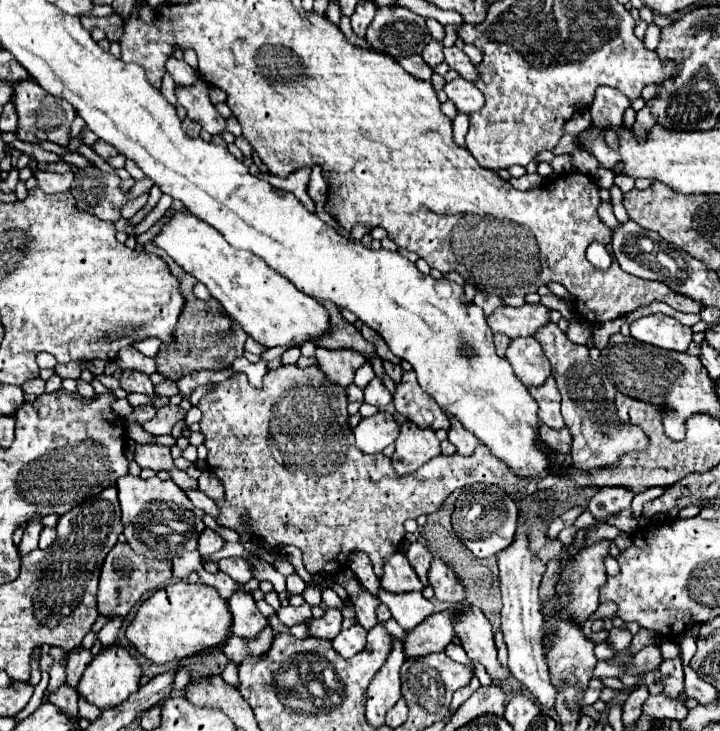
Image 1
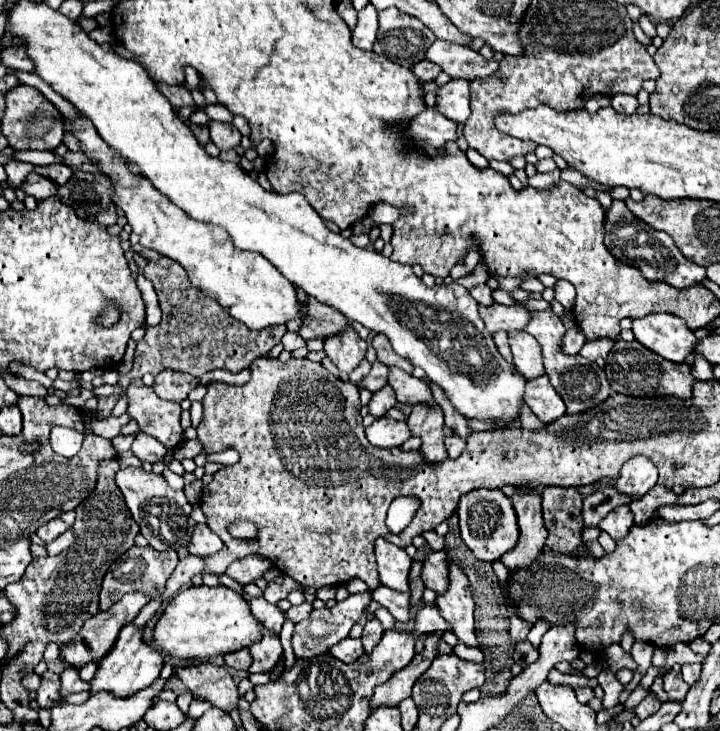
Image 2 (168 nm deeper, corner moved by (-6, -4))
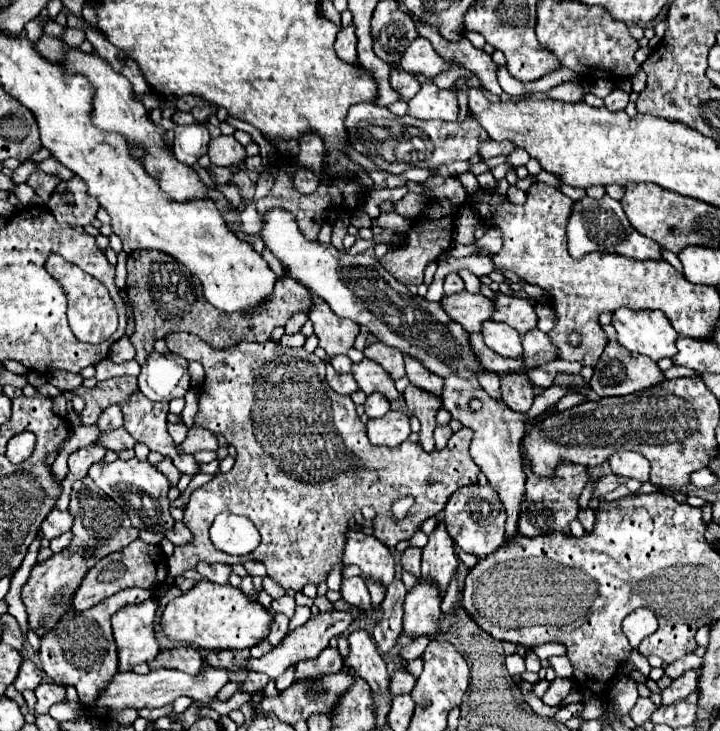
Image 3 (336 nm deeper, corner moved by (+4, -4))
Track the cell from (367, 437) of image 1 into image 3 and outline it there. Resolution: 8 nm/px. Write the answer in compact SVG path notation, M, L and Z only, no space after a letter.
M390 410L386 416L368 420L368 438L376 446L398 446L402 444L410 434L410 422L408 414Z

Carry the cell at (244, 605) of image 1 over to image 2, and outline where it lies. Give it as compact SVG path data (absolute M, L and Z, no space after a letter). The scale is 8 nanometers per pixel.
M264 630L264 638L250 646L252 654L252 666L248 672L272 672L282 656L282 644L280 638L274 636L270 630Z

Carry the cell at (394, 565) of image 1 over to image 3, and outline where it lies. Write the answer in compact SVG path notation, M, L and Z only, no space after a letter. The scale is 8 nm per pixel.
M348 530L344 562L356 564L364 578L380 582L382 586L388 586L394 580L394 556L374 536Z

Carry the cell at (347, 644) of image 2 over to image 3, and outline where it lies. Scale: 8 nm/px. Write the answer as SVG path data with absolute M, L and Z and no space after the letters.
M326 646L316 658L304 660L304 662L296 664L296 676L294 676L294 680L322 676L322 674L328 674L328 672L338 672L342 666L344 666L344 660L342 660L338 648Z

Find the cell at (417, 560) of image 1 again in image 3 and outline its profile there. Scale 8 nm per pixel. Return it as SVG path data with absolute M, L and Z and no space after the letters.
M394 580L386 588L386 598L380 604L384 610L384 618L374 628L374 634L372 634L374 642L382 652L388 652L396 644L398 634L402 632L402 604L404 604L406 592L408 590L404 588L402 580Z

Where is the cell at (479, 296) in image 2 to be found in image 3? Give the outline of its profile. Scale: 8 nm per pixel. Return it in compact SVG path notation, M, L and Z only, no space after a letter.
M456 272L448 274L448 276L444 278L444 292L446 292L446 296L452 296L452 294L458 294L458 292L464 292L464 280L462 280Z

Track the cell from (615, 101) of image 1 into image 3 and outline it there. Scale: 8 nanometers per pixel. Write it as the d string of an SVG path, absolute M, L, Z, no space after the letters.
M616 88L614 92L610 92L606 98L604 98L604 106L610 110L610 112L618 112L618 110L624 110L628 104L628 92Z

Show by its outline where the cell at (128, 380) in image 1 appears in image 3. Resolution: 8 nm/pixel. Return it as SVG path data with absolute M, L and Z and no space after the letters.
M138 390L130 394L130 398L126 402L120 402L120 408L122 408L122 414L124 414L124 428L132 434L132 438L136 442L142 442L146 444L152 452L160 452L164 456L170 456L173 464L182 474L190 474L194 476L198 472L198 464L194 460L194 456L190 454L178 454L176 452L176 446L172 442L172 436L168 434L168 404L160 404L160 402L152 402L148 400L144 394L140 394Z

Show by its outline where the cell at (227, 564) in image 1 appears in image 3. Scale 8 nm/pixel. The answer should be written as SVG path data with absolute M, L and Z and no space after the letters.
M200 564L200 568L196 570L216 584L226 584L228 576L232 574L232 566L228 564Z

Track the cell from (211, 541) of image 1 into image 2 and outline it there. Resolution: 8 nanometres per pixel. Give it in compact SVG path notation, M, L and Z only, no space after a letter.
M198 524L194 526L190 544L188 544L188 552L194 556L210 556L216 554L222 548L222 540L220 536L216 536L206 524Z

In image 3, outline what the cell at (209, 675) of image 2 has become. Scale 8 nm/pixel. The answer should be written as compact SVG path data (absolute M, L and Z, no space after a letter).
M176 646L172 650L162 650L156 660L152 660L152 664L148 664L150 668L158 670L158 668L174 668L174 670L182 670L190 676L198 676L200 674L200 666L204 666L202 656L196 648L192 646Z

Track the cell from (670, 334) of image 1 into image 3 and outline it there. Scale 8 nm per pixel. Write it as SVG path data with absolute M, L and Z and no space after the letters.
M620 308L612 314L612 326L618 332L618 342L652 360L676 356L678 332L660 310Z

